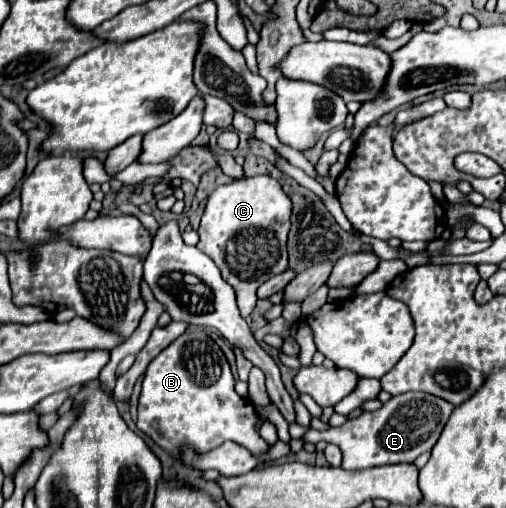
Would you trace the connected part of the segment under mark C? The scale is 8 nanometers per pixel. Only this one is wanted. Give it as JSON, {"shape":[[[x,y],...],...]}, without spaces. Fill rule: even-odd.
{"shape":[[[269,175],[245,177],[239,181],[231,181],[227,185],[219,185],[207,199],[203,219],[199,225],[201,239],[197,243],[197,249],[201,249],[205,255],[209,255],[215,261],[223,279],[235,289],[241,317],[247,317],[255,309],[259,285],[265,283],[269,277],[283,273],[287,269],[285,245],[287,245],[287,233],[289,233],[289,213],[291,213],[289,197],[285,197],[277,179]]]}

